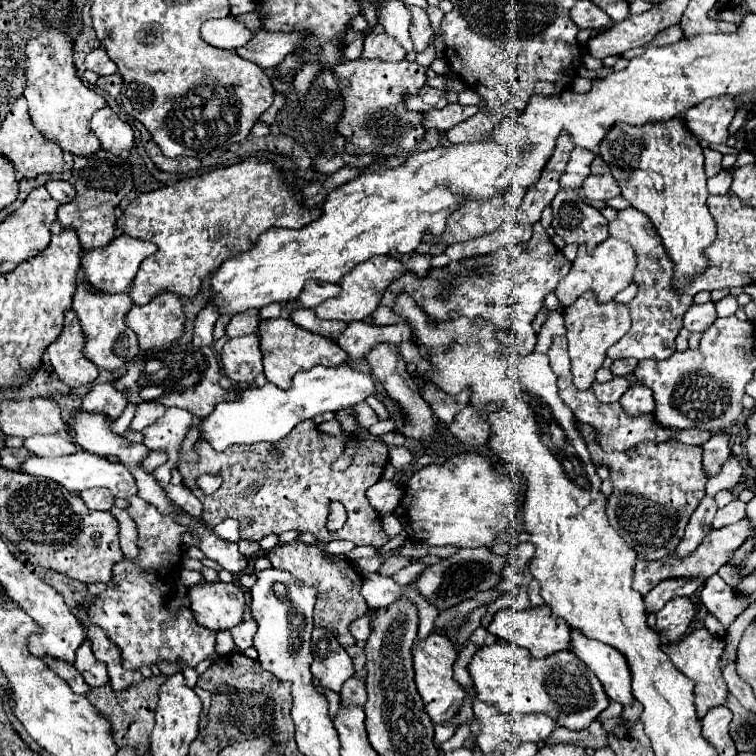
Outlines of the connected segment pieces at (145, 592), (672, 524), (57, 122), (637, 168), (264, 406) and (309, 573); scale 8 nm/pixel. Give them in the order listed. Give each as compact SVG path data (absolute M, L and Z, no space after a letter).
M138 495L128 497L128 515L134 519L138 529L138 557L122 557L122 561L112 567L112 581L108 583L108 589L96 595L92 607L88 609L90 621L100 625L120 647L124 669L136 671L142 665L150 667L162 661L176 663L180 659L186 661L188 667L196 669L200 661L214 653L216 633L199 625L188 607L170 613L170 599L164 599L166 595L172 595L170 573L176 573L176 567L180 567L178 563L182 561L184 551L182 535L188 527L178 523L172 515L160 513Z
M578 423L578 429L588 445L594 465L602 463L610 469L612 495L606 499L606 515L620 537L638 553L642 561L656 561L674 555L684 537L684 527L696 501L704 497L704 469L702 447L684 445L678 441L652 443L644 441L628 453L608 453L592 441L592 431Z
M52 29L42 33L40 37L28 41L26 45L28 67L26 67L26 91L24 97L28 101L28 113L32 117L34 127L44 135L44 139L54 141L62 151L68 151L78 157L88 157L100 151L100 141L90 129L92 115L106 107L106 101L100 93L86 87L74 69L72 61L72 43L66 33Z
M676 117L660 125L644 125L644 129L614 125L600 143L600 155L610 167L612 177L620 183L622 197L630 207L652 221L662 239L662 245L674 263L672 287L690 285L692 279L708 267L704 255L716 239L716 223L706 205L708 189L700 143L692 133L684 131L684 123Z
M342 363L338 367L314 367L310 371L298 373L294 377L294 383L292 383L290 389L280 389L280 387L276 387L272 383L266 383L264 387L240 389L238 391L238 399L216 403L214 411L208 417L204 417L198 425L194 423L194 427L198 427L198 433L200 433L198 441L210 443L216 451L224 451L226 447L230 447L234 443L242 443L242 445L250 445L250 443L258 443L258 441L276 443L276 441L284 439L298 423L302 423L306 419L314 419L316 415L320 415L324 411L338 411L342 407L352 407L356 403L362 403L366 397L370 397L370 393L374 393L372 377L354 371L346 363Z
M294 541L294 543L288 543L288 545L276 545L274 549L270 549L266 553L266 557L272 561L272 565L276 569L288 571L296 579L300 579L302 583L316 589L316 607L314 607L316 627L332 631L334 637L338 639L338 643L342 647L348 647L348 645L356 643L354 637L348 631L348 625L368 611L368 605L366 605L364 597L360 597L362 577L360 577L360 573L356 573L352 563L348 563L346 559L330 563L326 559L326 555L328 553L324 549L320 549L318 545L304 545L300 541Z

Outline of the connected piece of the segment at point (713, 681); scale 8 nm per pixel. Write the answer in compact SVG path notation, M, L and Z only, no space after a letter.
M704 627L688 633L684 639L680 639L676 643L662 645L662 651L670 657L674 667L680 673L684 673L688 679L694 681L694 705L696 705L698 717L704 717L704 713L716 705L724 705L724 697L726 697L728 689L724 685L724 679L722 679L720 667L718 667L718 661L722 659L722 653L724 653L724 647L726 647L724 639L712 637Z

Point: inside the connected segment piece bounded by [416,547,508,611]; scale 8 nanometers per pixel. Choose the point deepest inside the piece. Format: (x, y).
(453, 580)

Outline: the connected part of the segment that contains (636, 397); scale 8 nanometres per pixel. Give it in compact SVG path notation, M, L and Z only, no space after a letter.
M636 383L632 385L622 397L620 397L620 405L624 409L624 413L628 417L636 417L636 415L644 415L650 413L654 401L652 401L652 391L648 391L648 387Z

